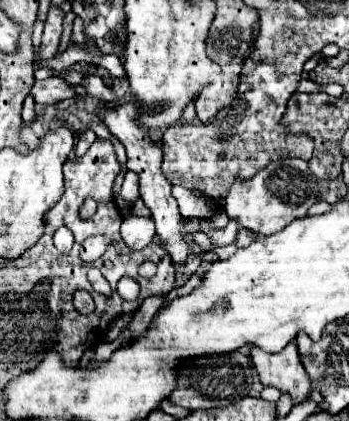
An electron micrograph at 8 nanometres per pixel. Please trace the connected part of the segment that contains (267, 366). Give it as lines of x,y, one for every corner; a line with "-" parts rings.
289,343
281,353
269,355
257,347
251,347
251,361
265,387
275,387
287,393
293,405
299,405
311,395
311,381
297,355
297,345

